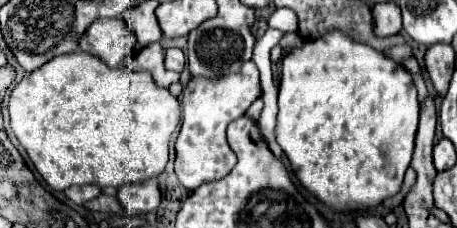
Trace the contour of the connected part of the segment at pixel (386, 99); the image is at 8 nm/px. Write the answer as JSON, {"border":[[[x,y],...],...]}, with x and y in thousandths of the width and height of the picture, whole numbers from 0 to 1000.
{"border":[[[746,140],[716,149],[711,167],[698,167],[694,184],[667,184],[659,211],[637,219],[619,246],[615,281],[615,360],[611,360],[611,500],[606,500],[606,623],[628,675],[637,737],[646,772],[654,781],[659,816],[672,825],[694,877],[716,895],[720,912],[733,912],[742,930],[777,930],[777,921],[803,921],[829,904],[842,868],[864,860],[877,833],[882,763],[895,737],[908,645],[908,601],[917,535],[917,439],[912,439],[912,386],[891,325],[891,307],[873,281],[851,263],[838,228],[825,228],[821,211],[803,193],[781,193],[768,167],[755,167]]]}

